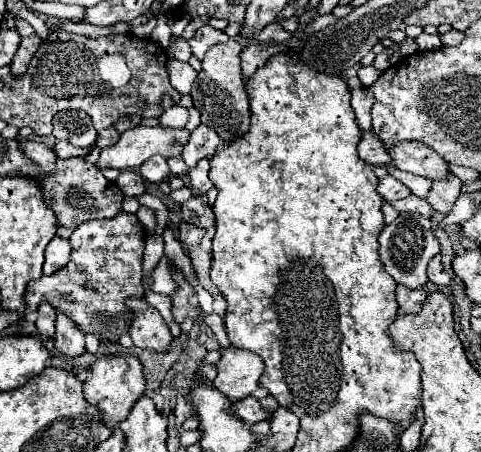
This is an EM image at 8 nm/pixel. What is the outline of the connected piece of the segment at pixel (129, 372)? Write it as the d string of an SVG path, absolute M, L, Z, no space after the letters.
M117 354L117 356L99 356L89 366L91 378L83 384L83 392L87 402L95 404L103 414L103 420L109 428L115 428L123 418L127 418L129 408L143 396L145 392L145 378L143 378L143 364L135 354Z

